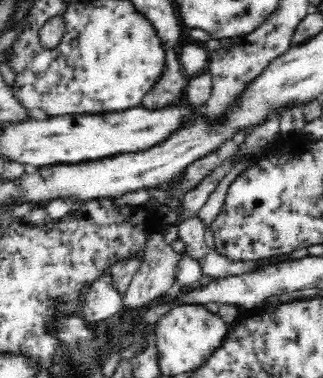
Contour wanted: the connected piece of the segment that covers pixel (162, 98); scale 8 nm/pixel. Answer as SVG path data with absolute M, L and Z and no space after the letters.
M165 48L165 53L164 73L141 102L141 106L146 109L158 110L170 106L171 102L182 95L182 91L187 87L189 77L181 69L176 52L174 49Z

